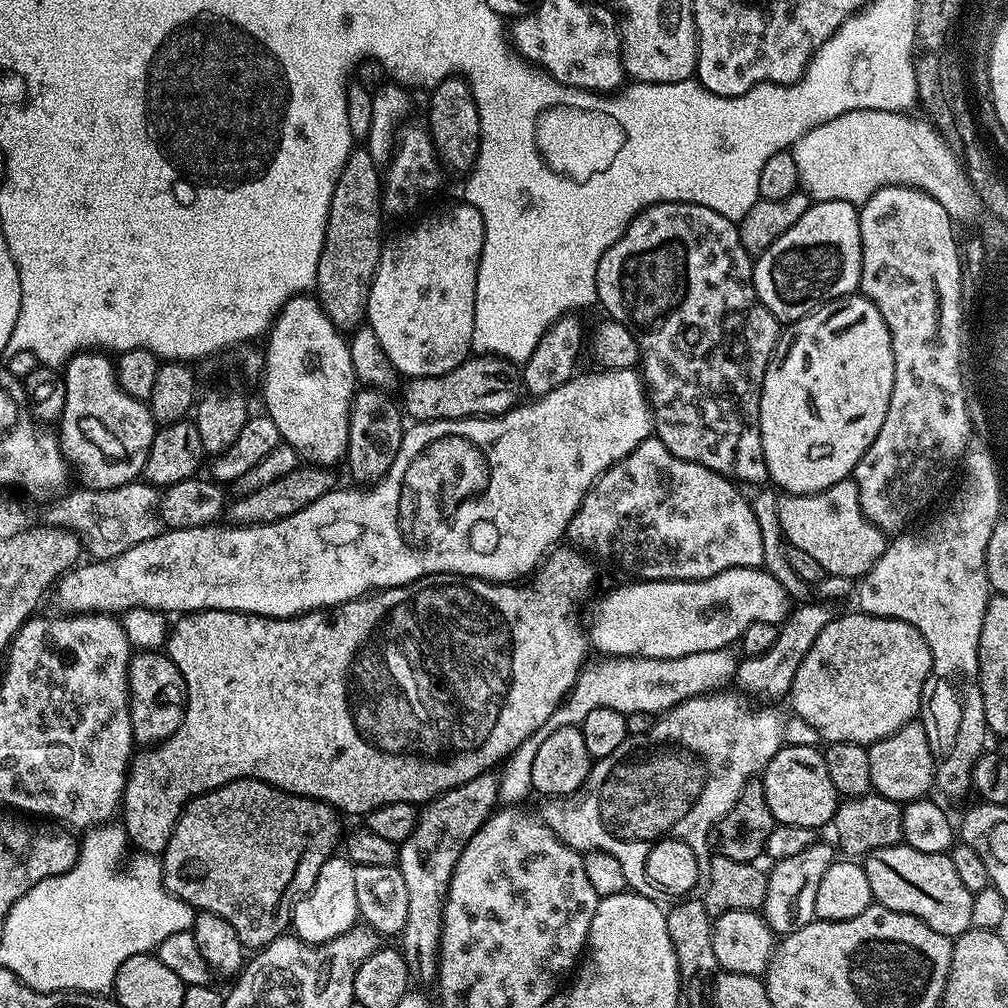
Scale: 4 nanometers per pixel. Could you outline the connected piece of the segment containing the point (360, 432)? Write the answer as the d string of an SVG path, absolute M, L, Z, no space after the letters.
M364 388L352 398L346 465L349 474L360 486L375 486L379 480L383 480L390 466L394 466L394 458L398 458L398 450L402 446L406 431L405 417L401 405L397 401L395 404L388 396L391 395L387 391Z

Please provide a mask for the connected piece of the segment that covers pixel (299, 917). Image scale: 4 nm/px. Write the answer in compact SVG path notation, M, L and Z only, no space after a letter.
M333 854L322 862L314 886L296 903L292 911L291 931L307 944L321 944L338 934L346 934L358 923L358 894L354 890L354 870L356 865L344 854Z

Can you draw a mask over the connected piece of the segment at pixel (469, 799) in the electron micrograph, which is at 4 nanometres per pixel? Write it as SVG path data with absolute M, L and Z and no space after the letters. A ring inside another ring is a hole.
M489 770L462 786L451 788L435 800L427 801L410 838L399 845L398 867L402 882L406 882L406 926L398 937L398 944L415 983L417 980L420 984L428 984L437 979L448 887L458 858L462 858L462 850L497 807L499 784L497 773Z

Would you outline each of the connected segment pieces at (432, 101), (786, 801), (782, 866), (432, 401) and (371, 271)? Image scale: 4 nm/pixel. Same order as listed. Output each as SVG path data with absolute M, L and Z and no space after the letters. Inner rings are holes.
M452 76L431 89L428 100L427 131L432 137L441 165L452 172L471 173L477 160L482 156L480 143L480 115L476 109L476 101L472 99L470 86L461 77Z
M782 746L778 754L765 766L762 779L766 790L766 802L770 806L770 814L777 824L790 826L806 826L819 830L823 824L833 823L838 797L834 790L834 782L830 782L830 774L826 771L824 753L816 746Z
M814 842L802 854L794 854L794 858L782 858L771 865L767 873L768 885L762 915L769 928L776 934L787 934L806 926L816 919L814 898L818 895L818 886L822 882L822 874L830 870L834 859L833 845Z
M469 355L454 370L450 370L441 376L417 376L409 379L404 388L404 400L402 408L405 413L416 422L426 420L466 420L473 414L483 414L491 418L497 414L503 414L510 408L517 407L516 395L522 392L522 372L511 360L498 355Z
M353 147L346 158L346 166L338 178L330 204L324 249L318 258L318 274L314 285L315 295L335 328L355 330L365 323L372 279L378 270L380 249L386 243L385 237L380 237L380 231L384 228L380 216L381 169L367 147Z

